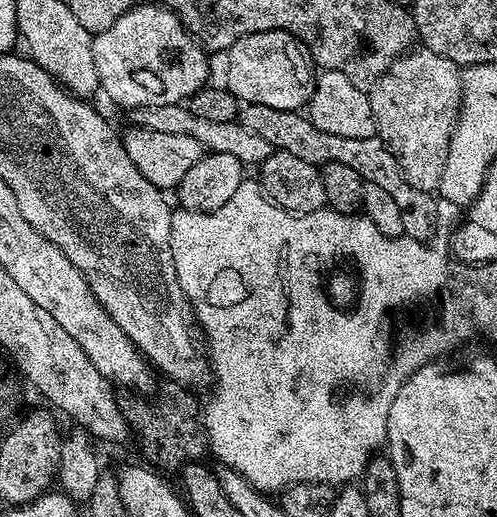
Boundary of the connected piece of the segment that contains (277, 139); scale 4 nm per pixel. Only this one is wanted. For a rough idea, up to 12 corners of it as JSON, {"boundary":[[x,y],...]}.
{"boundary":[[244,105],[239,122],[316,166],[383,186],[405,235],[429,236],[438,197],[412,188],[379,138],[339,138],[300,111]]}

